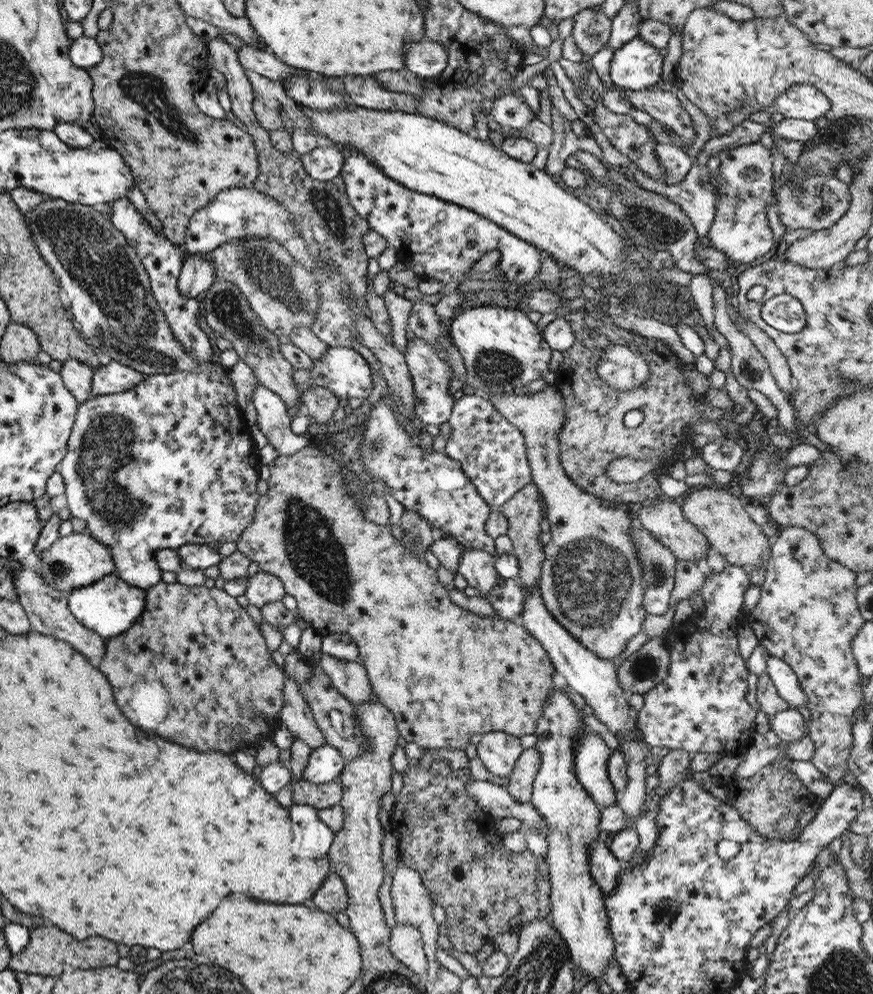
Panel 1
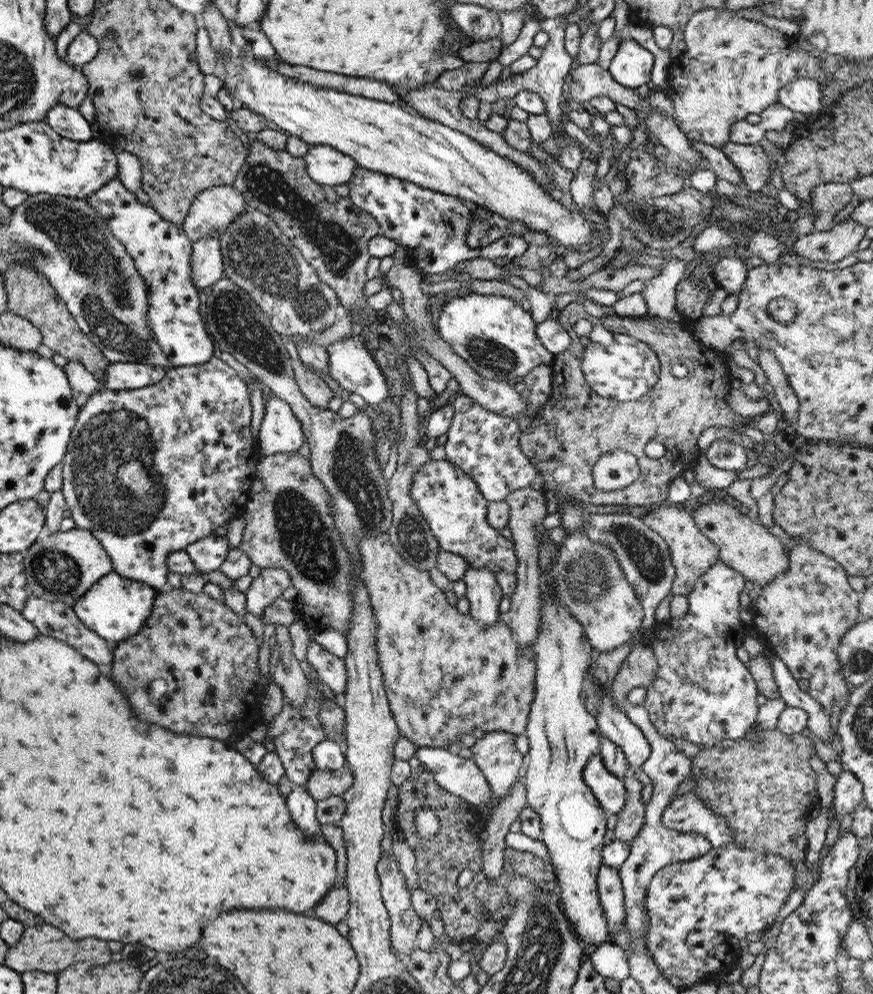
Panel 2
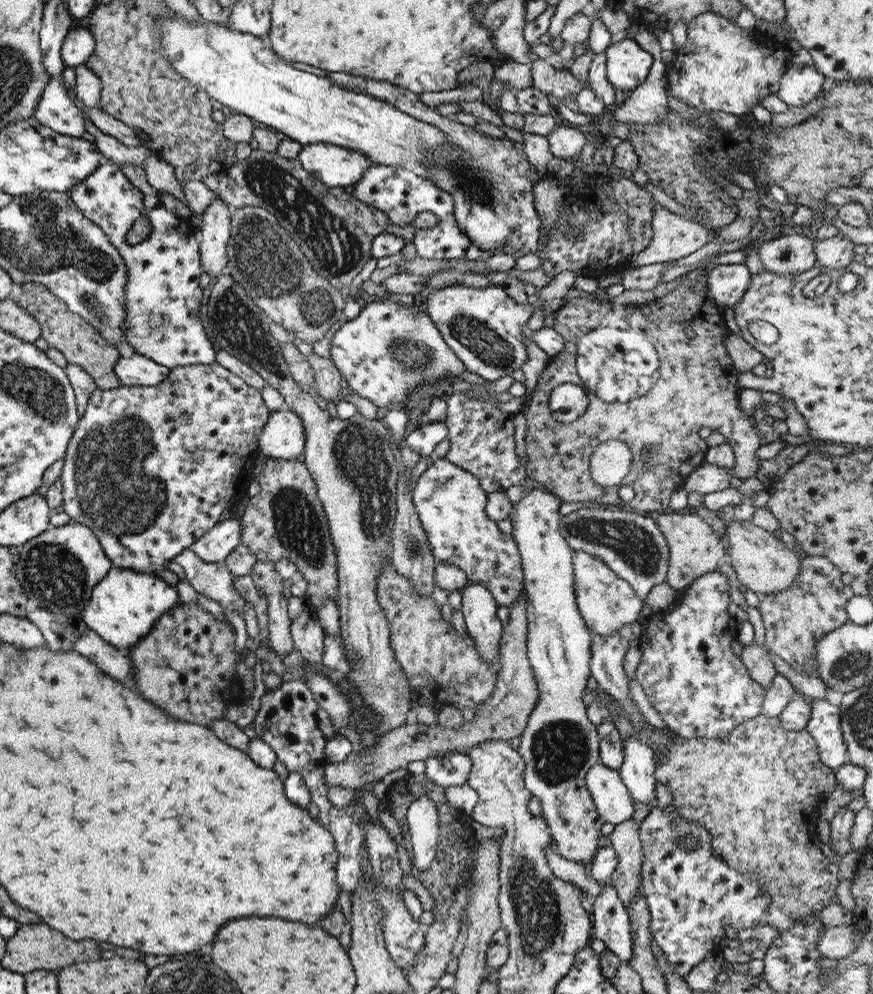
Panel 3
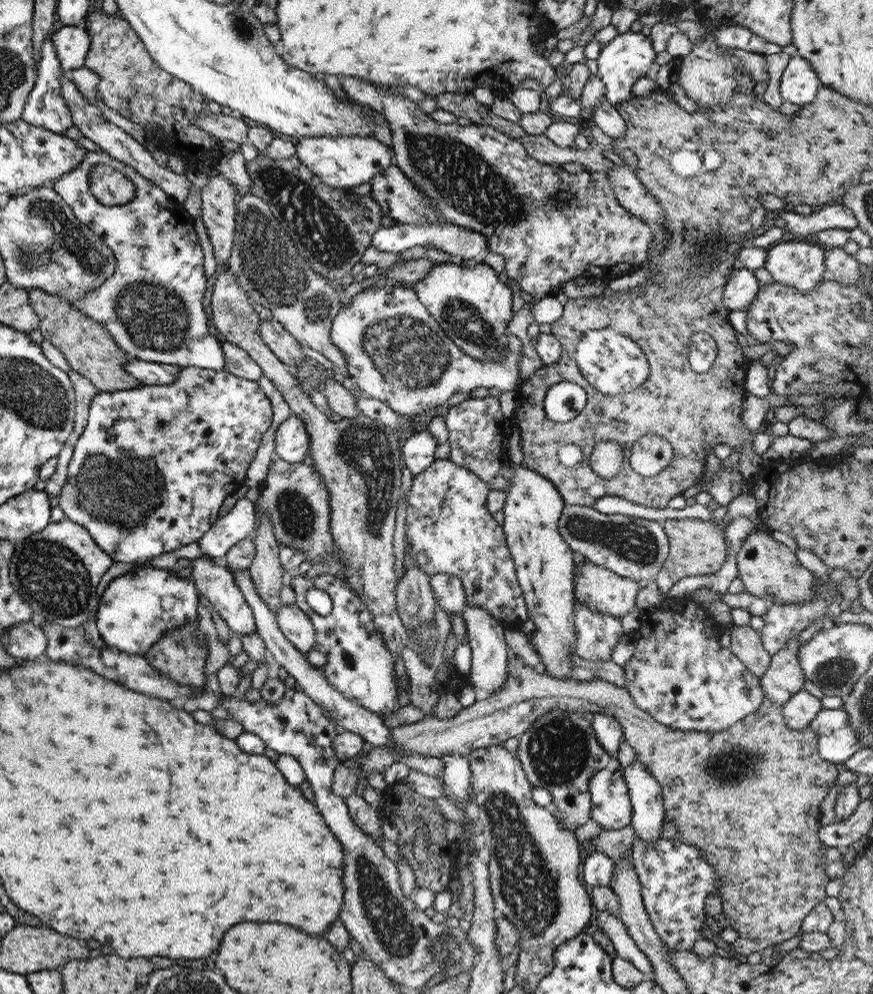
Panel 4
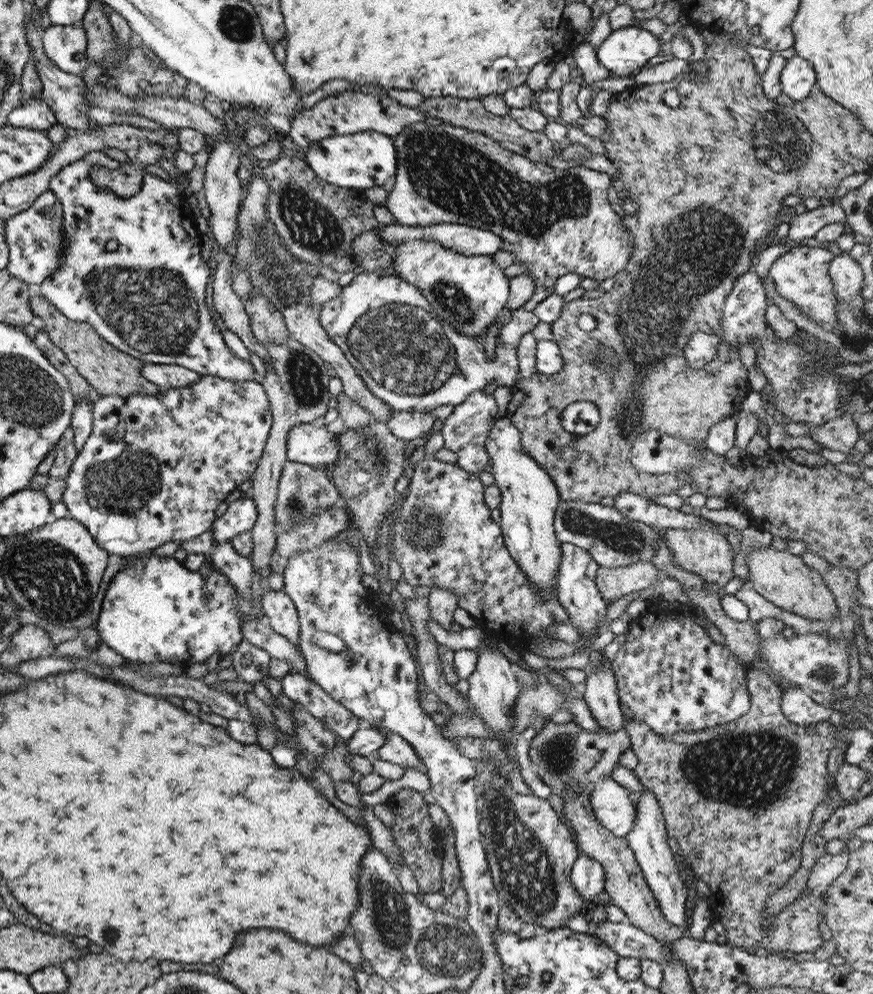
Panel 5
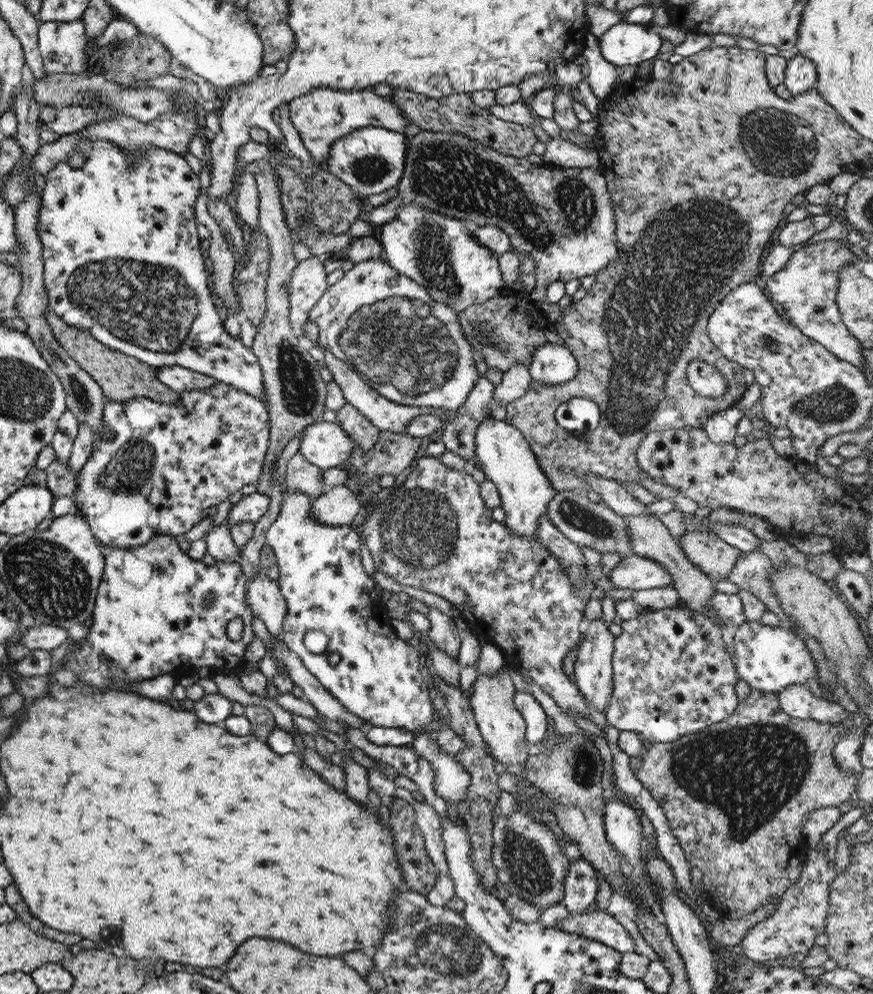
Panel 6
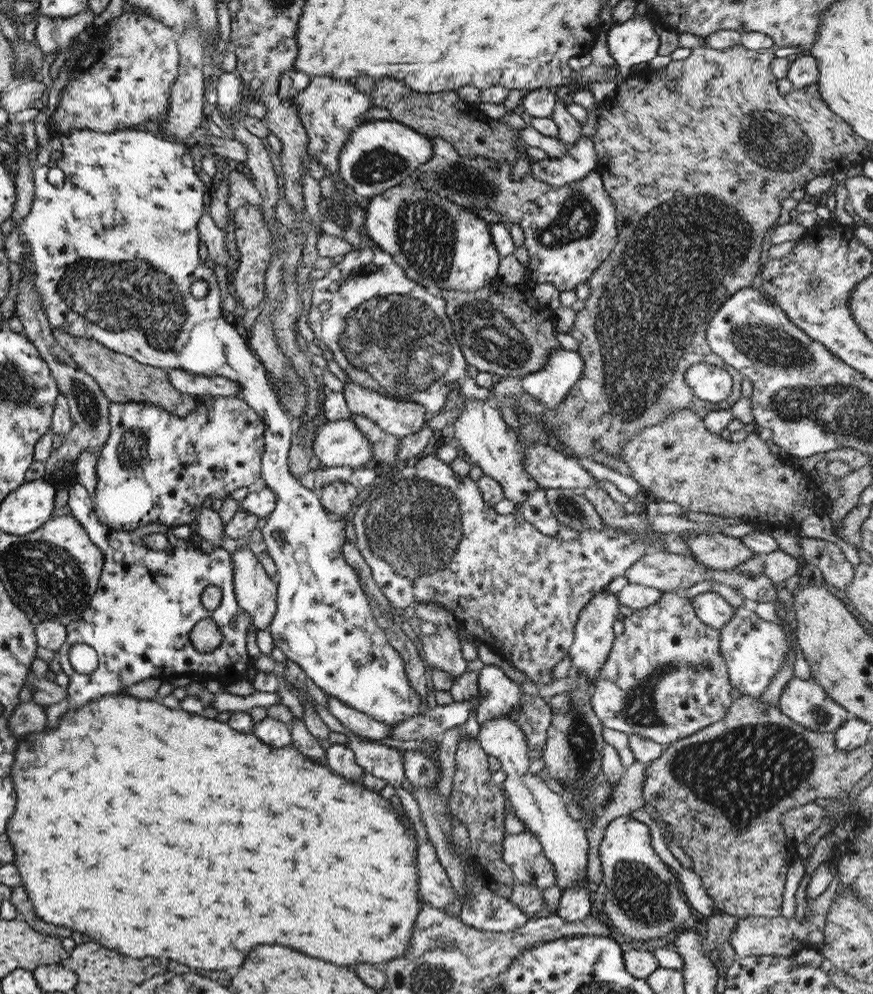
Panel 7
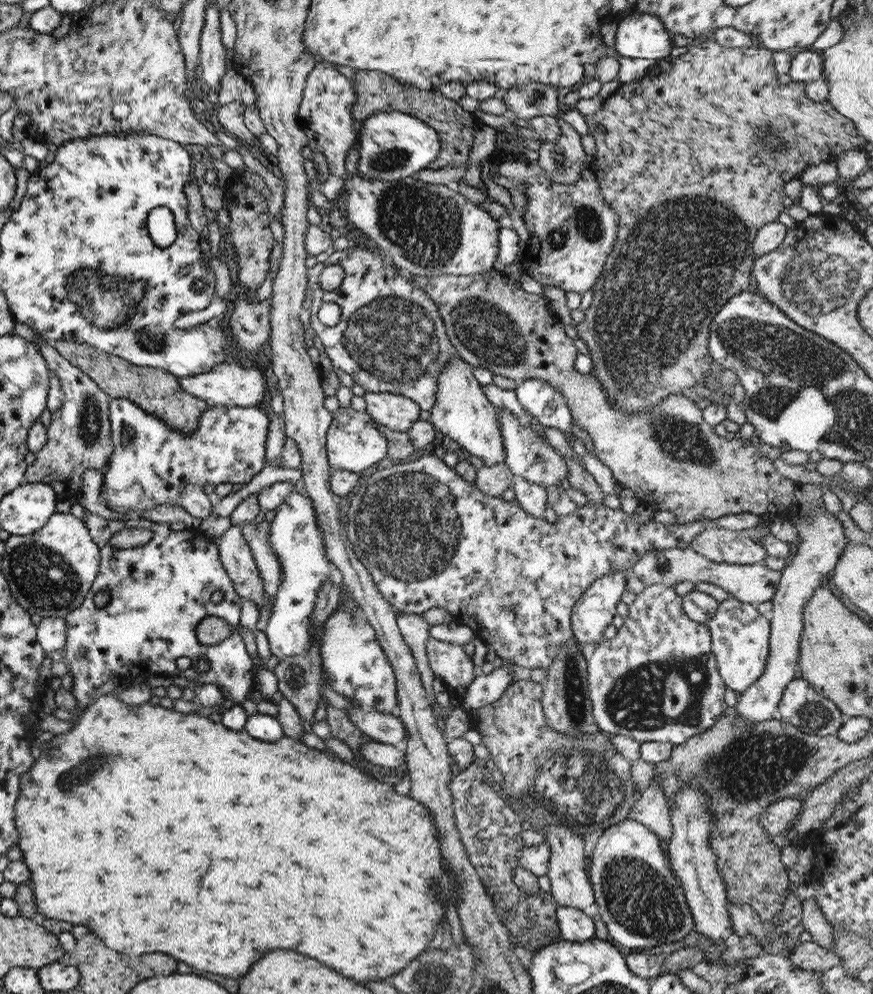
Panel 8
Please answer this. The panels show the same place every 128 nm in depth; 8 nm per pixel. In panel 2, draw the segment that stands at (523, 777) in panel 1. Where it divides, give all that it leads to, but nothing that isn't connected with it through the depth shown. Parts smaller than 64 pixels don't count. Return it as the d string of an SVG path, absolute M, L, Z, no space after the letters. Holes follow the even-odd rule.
M519 777L500 801L497 808L491 811L480 834L482 873L488 881L494 881L502 873L502 850L506 847L503 837L508 832L509 824L517 820L520 811L527 806L524 778Z

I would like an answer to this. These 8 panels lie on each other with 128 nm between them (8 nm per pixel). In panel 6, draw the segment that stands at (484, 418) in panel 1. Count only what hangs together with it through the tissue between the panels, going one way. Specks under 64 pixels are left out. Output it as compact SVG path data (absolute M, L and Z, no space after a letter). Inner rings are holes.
M480 377L466 396L465 402L455 411L455 417L442 426L444 448L463 460L475 460L474 432L480 420L488 414L486 406L492 399L494 386Z

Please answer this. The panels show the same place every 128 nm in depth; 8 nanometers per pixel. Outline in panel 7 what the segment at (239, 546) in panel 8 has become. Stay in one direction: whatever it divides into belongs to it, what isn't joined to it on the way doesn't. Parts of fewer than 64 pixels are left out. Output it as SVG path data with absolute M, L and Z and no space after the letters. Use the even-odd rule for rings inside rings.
M247 547L230 554L233 565L233 592L239 607L250 616L256 630L267 630L276 611L276 583L263 570Z

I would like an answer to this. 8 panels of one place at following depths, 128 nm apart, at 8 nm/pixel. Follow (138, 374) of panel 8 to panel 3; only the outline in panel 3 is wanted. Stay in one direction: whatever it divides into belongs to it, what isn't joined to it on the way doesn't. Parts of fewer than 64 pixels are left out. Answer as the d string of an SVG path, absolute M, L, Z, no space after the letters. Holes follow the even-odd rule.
M32 282L23 283L20 287L21 294L13 301L37 320L40 338L45 340L50 348L58 350L68 363L79 365L91 376L97 388L109 390L122 386L112 371L115 361L120 357L114 346L99 337L99 333L87 325L85 320L69 312L67 305L51 294L48 288Z

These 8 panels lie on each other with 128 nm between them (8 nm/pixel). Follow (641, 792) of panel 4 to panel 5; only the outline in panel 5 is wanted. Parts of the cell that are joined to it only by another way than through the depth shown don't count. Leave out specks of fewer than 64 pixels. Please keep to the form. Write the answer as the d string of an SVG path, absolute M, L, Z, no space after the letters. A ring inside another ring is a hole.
M643 789L639 794L635 794L634 797L635 824L625 836L628 847L633 851L640 871L651 889L664 919L673 926L684 928L687 933L689 925L685 923L684 907L687 887L683 883L681 875L678 873L676 861L669 851L669 846L667 845L668 836L664 829L663 816L661 816L657 799L649 789Z

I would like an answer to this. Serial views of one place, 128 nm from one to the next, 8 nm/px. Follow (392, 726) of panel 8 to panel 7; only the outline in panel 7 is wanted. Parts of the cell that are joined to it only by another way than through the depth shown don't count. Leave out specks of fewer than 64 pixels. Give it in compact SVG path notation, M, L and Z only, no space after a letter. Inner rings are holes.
M327 695L327 711L359 738L367 741L380 741L392 738L391 725L373 720L370 716L362 714L345 703Z

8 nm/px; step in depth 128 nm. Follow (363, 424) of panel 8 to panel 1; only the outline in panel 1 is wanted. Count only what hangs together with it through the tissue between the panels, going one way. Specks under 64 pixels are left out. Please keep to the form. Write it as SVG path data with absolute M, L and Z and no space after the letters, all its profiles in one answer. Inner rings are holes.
M259 384L252 393L252 403L256 412L256 424L279 455L289 456L309 446L306 435L295 435L289 429L290 416L285 403L270 390Z

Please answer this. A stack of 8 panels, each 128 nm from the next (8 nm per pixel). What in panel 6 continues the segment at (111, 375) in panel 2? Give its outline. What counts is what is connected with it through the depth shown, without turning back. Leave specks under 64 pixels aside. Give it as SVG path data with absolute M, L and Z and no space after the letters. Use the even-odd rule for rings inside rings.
M182 366L157 367L155 378L177 393L188 390L203 390L213 386L213 383L216 382L214 378L187 370Z

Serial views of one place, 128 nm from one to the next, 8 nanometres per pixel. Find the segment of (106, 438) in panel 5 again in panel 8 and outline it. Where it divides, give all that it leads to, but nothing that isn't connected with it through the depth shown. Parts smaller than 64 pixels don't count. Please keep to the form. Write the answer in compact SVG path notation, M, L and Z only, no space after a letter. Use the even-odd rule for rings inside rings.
M111 398L108 402L108 419L110 424L110 443L112 449L110 455L106 458L107 466L103 470L100 488L100 497L103 504L109 509L115 512L140 512L140 510L146 510L146 508L152 508L154 504L178 504L180 484L192 484L193 486L205 486L206 484L212 484L216 486L225 482L233 484L246 484L248 483L265 465L264 446L266 441L266 434L268 431L269 421L266 412L263 412L260 408L255 407L238 407L238 406L223 406L223 405L209 405L201 416L198 418L198 425L196 429L193 429L192 433L185 435L179 432L177 429L168 427L161 419L144 411L140 406L137 406L134 402L125 400L124 398Z

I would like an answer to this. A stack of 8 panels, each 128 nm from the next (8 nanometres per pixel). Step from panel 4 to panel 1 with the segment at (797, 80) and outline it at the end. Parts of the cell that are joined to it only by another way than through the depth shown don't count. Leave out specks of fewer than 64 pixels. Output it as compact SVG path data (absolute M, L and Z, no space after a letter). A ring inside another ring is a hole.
M809 84L791 85L772 102L769 111L782 114L782 118L812 120L825 116L830 110L829 99Z

